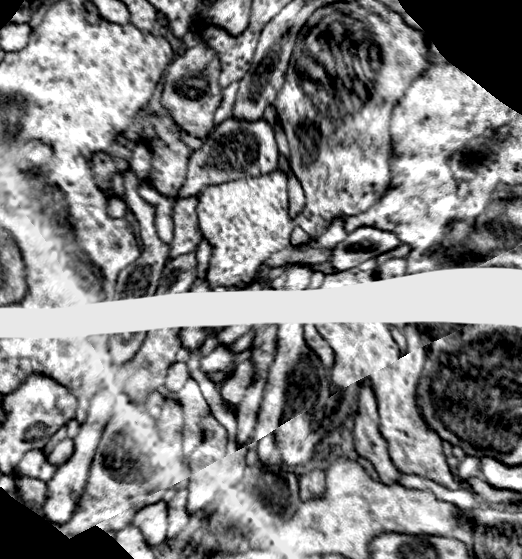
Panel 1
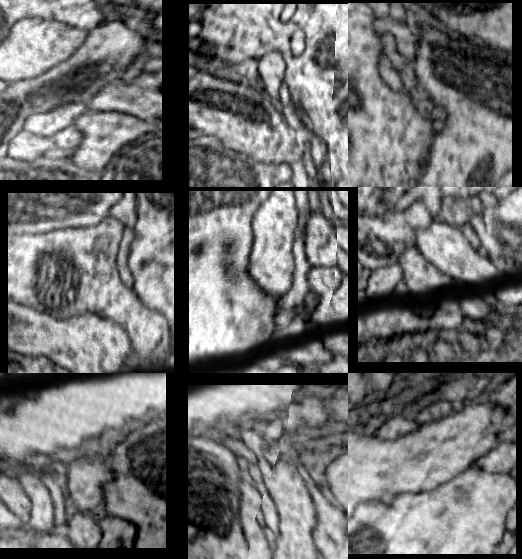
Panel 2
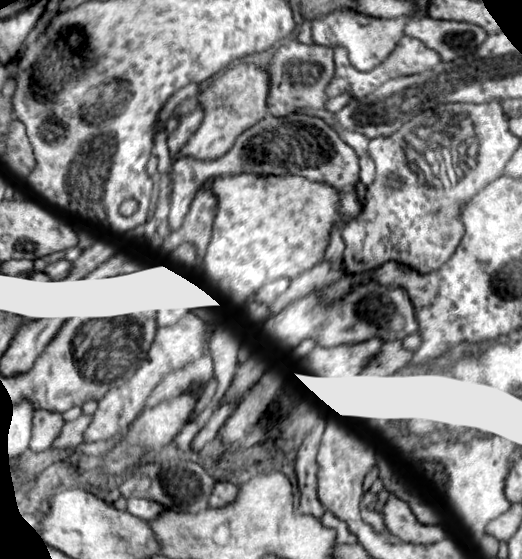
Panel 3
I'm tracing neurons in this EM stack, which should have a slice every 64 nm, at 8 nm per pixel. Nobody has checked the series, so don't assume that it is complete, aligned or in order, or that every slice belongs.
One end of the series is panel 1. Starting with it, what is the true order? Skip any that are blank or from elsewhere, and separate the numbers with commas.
1, 3, 2

